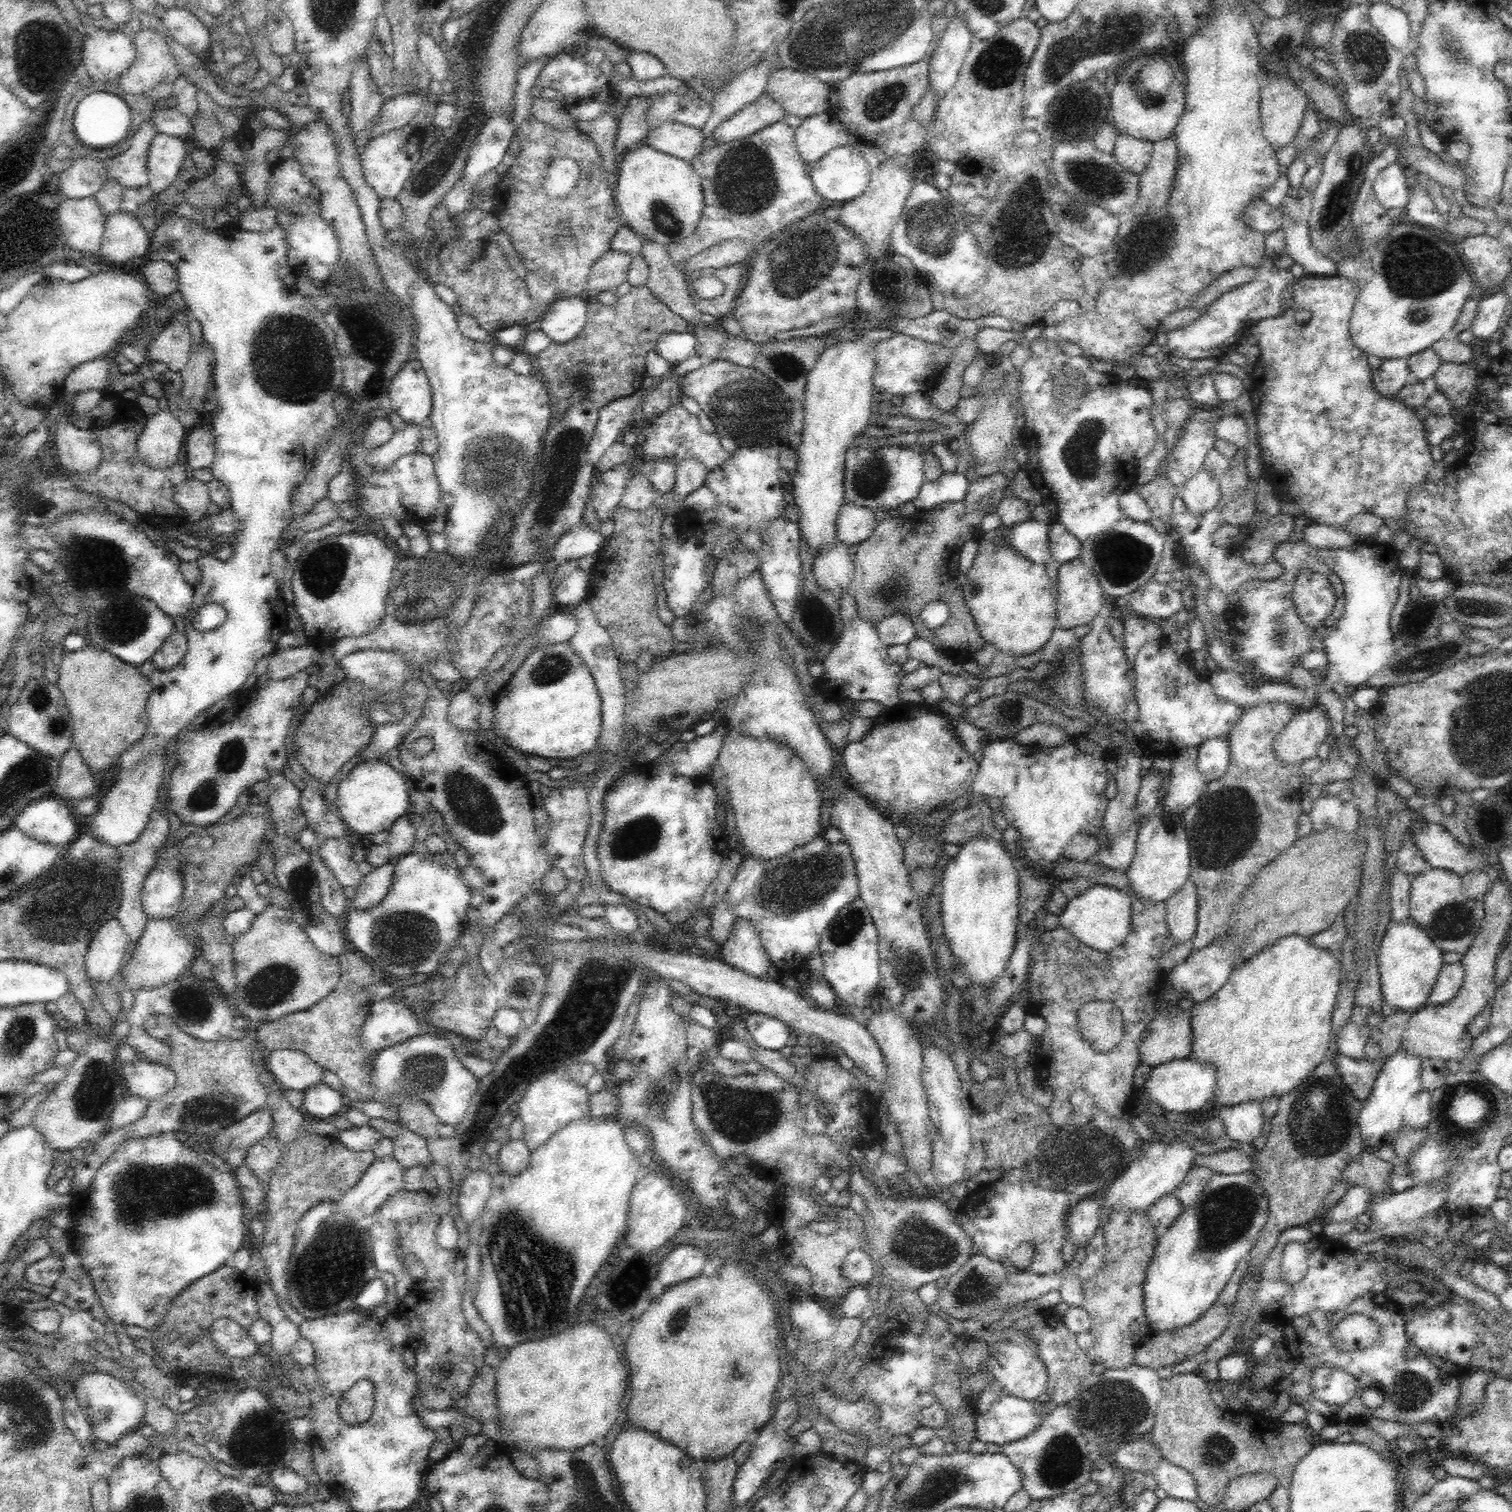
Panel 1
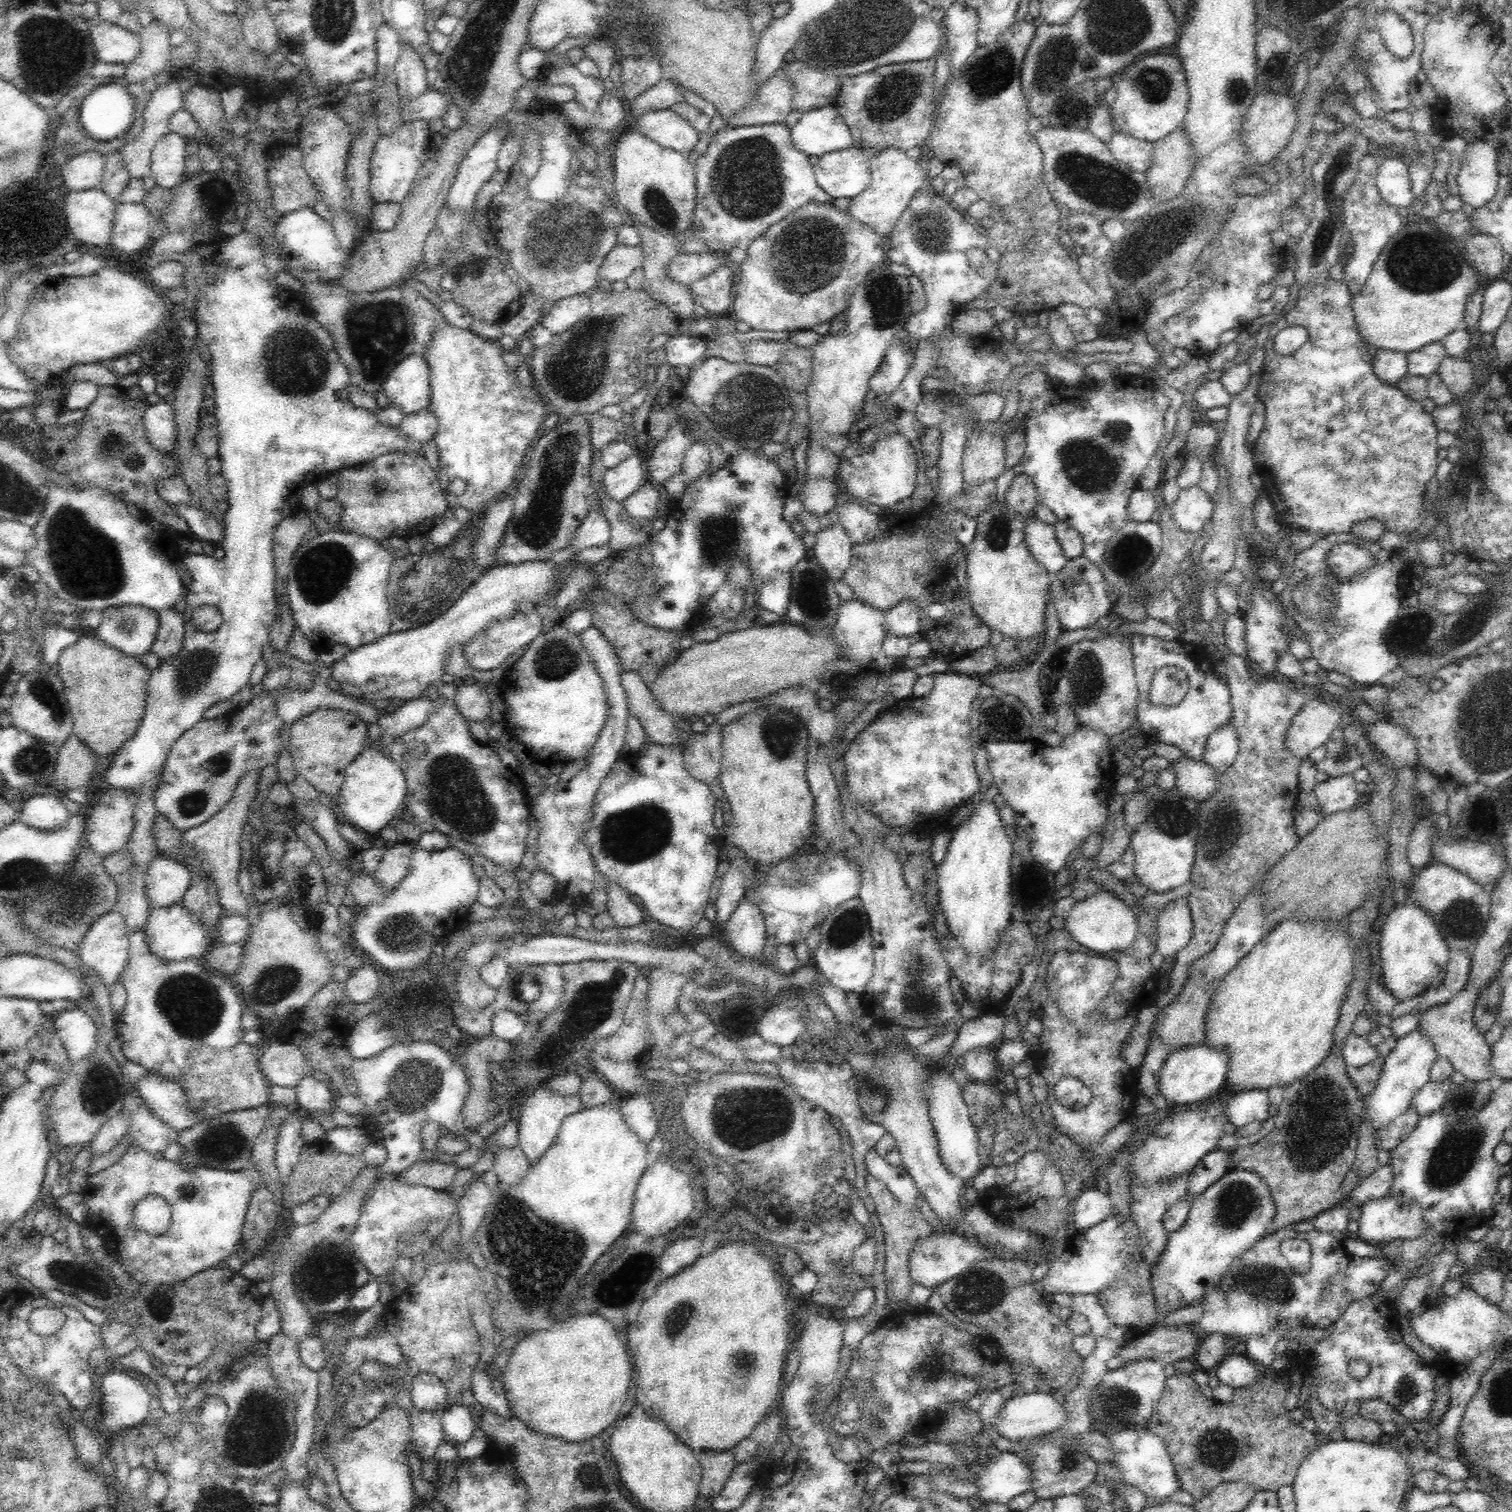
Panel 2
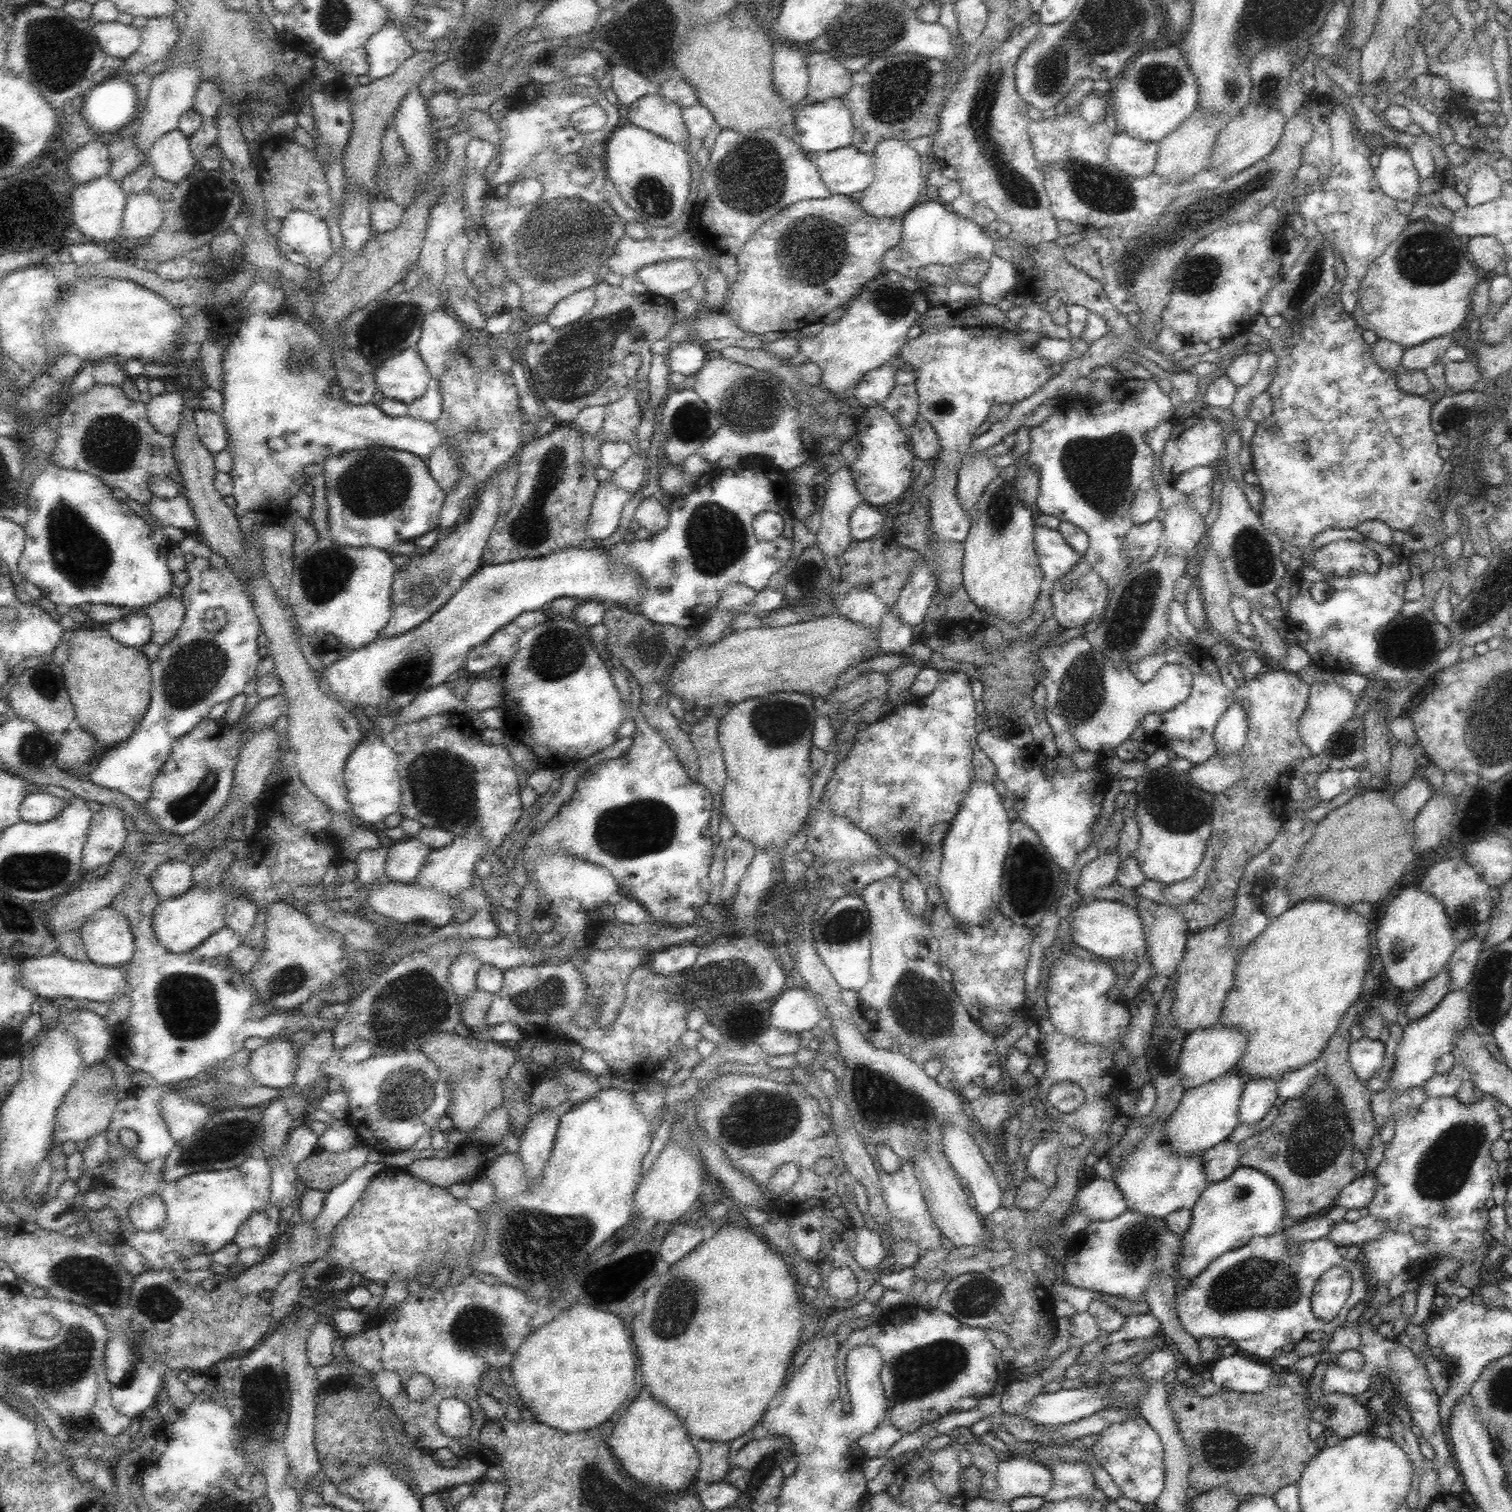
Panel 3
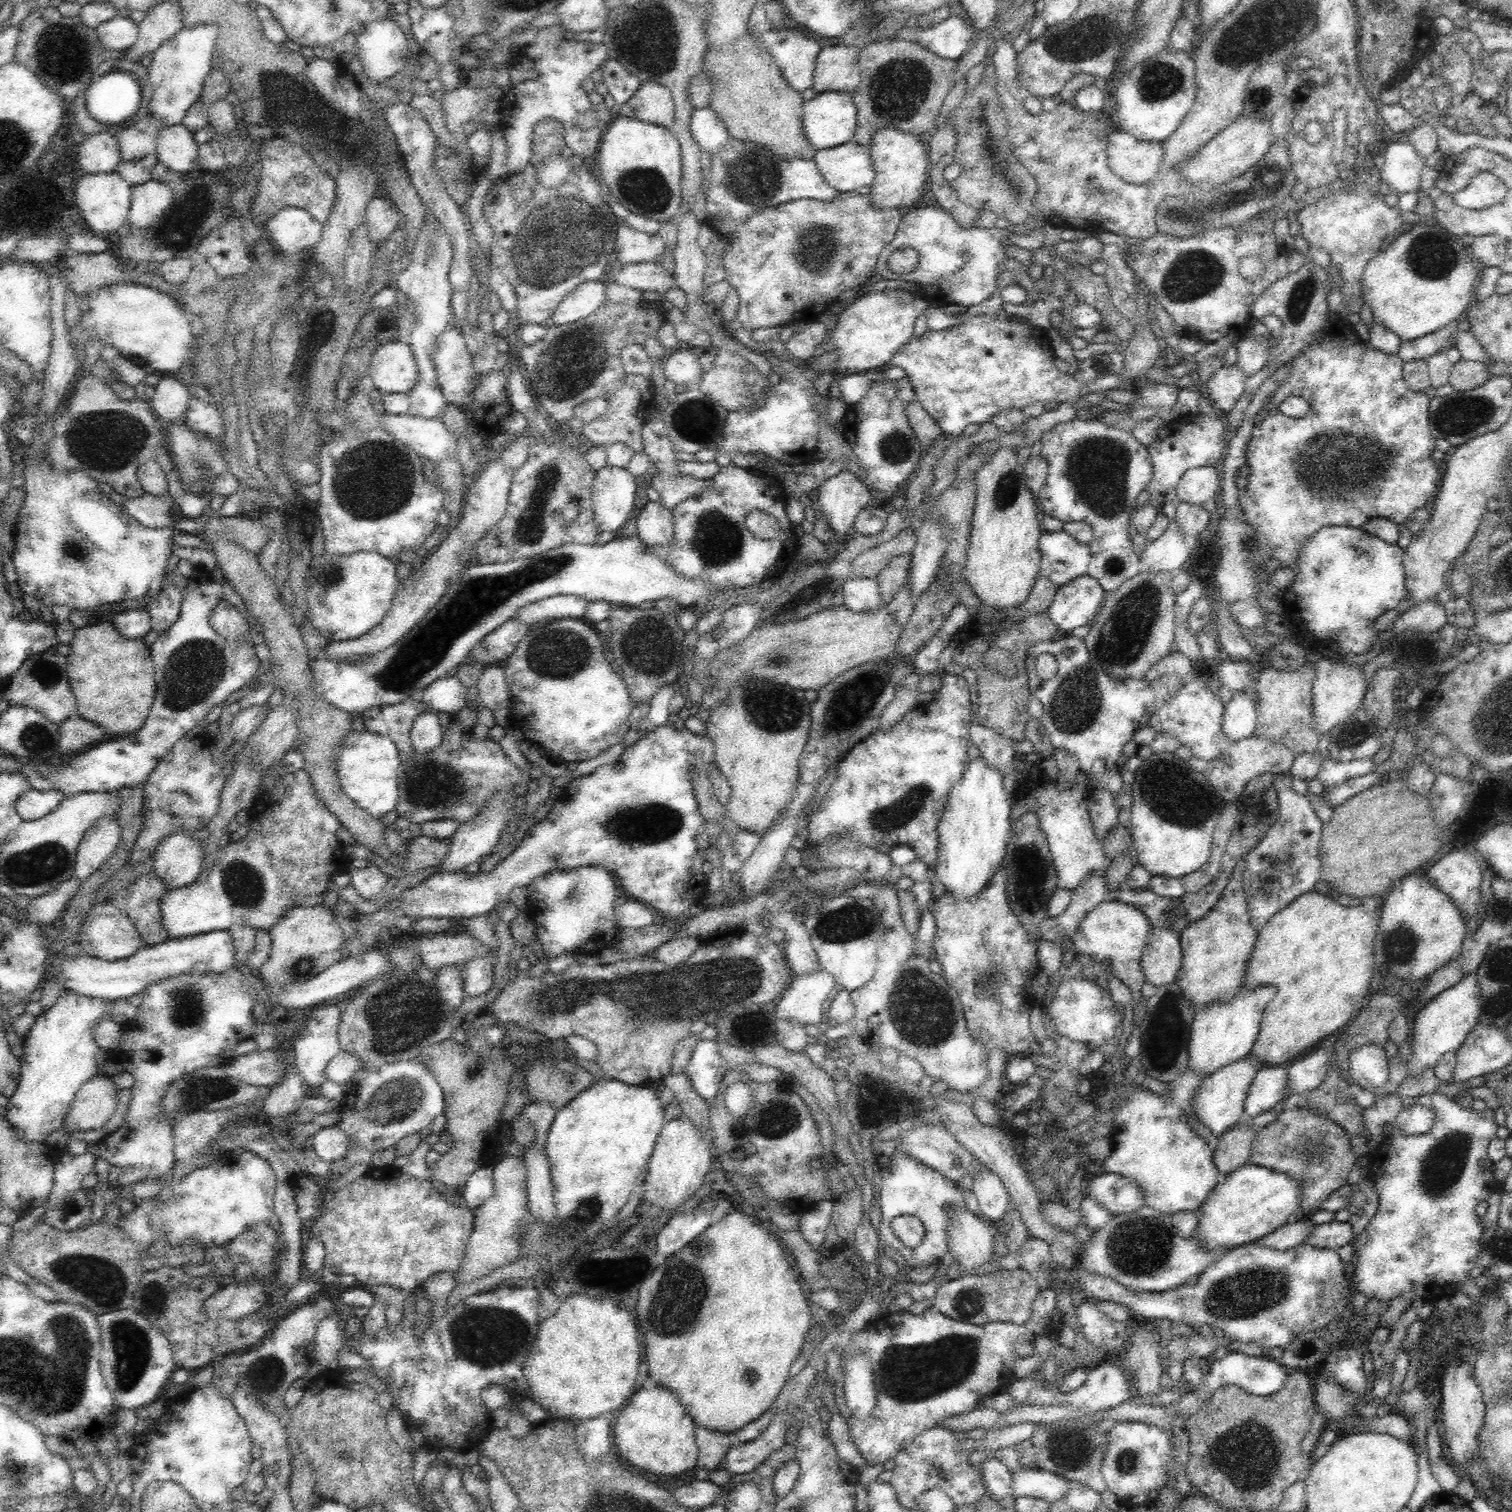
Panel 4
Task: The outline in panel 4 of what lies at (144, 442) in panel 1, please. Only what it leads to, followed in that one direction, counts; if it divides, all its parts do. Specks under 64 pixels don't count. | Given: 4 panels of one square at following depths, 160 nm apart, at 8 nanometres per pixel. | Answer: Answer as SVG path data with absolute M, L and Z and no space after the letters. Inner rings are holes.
M172 376L160 378L160 382L152 382L155 393L150 400L154 414L170 424L185 418L189 402L191 401L188 388Z

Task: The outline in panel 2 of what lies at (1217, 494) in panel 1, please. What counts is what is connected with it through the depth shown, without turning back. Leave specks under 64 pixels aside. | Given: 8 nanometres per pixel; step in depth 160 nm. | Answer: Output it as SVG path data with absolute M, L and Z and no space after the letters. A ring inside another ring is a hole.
M1196 483L1181 489L1178 498L1168 507L1172 521L1181 530L1198 535L1211 520L1215 505L1212 496Z

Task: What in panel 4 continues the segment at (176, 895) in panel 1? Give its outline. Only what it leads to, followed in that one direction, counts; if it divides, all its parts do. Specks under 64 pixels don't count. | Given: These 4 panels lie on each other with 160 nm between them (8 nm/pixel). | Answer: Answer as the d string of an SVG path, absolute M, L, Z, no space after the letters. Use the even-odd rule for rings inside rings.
M180 829L172 833L153 852L153 871L168 889L192 884L202 870L203 843L194 839L194 831Z

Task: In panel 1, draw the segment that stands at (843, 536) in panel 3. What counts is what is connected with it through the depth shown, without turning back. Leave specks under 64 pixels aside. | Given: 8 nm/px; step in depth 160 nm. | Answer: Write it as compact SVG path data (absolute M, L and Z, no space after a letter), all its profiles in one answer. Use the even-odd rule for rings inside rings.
M838 539L832 548L815 557L811 572L818 581L818 586L840 597L852 582L855 573L851 555L850 546Z

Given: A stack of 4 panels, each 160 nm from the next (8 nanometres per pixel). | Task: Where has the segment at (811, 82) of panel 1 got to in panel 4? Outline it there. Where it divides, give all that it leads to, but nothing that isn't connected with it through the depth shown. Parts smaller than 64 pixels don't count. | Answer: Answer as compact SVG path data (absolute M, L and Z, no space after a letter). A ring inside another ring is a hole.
M824 46L814 64L813 86L817 93L834 91L853 94L860 84L860 65L856 48Z

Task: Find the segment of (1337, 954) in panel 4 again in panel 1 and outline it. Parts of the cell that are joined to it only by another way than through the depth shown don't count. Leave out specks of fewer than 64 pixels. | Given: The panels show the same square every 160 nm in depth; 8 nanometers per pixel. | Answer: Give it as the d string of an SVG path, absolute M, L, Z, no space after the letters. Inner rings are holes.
M1298 935L1281 938L1276 941L1276 944L1256 953L1256 956L1245 960L1238 968L1230 972L1227 982L1219 989L1218 993L1215 993L1208 1000L1190 1005L1190 1015L1192 1015L1192 1020L1190 1020L1192 1021L1192 1052L1190 1052L1190 1059L1196 1060L1198 1063L1208 1063L1216 1069L1216 1086L1214 1086L1212 1099L1209 1101L1214 1106L1234 1106L1245 1102L1261 1101L1274 1095L1281 1097L1300 1085L1324 1060L1333 1034L1333 1010L1341 982L1341 957L1336 957L1326 949L1319 949L1308 940L1308 937Z

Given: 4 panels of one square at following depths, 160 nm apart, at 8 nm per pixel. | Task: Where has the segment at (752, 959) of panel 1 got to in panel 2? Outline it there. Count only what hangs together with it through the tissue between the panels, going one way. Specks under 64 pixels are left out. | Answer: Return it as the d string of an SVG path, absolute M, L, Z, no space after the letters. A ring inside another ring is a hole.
M745 896L723 924L722 932L732 951L744 958L755 959L763 955L767 942L765 926L760 909Z

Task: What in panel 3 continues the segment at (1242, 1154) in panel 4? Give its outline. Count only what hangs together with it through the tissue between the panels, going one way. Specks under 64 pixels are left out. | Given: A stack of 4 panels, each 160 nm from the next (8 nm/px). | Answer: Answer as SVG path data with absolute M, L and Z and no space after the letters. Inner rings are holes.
M1230 1139L1203 1150L1202 1163L1204 1163L1204 1173L1209 1183L1228 1178L1240 1166L1239 1154L1238 1143Z

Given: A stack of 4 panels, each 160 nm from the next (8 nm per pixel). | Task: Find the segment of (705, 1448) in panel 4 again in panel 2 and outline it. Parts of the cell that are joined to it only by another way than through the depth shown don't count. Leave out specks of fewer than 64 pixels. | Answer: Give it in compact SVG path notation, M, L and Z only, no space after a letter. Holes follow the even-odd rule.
M731 1449L725 1451L694 1451L694 1456L702 1467L702 1484L699 1486L699 1494L712 1500L722 1492L724 1484L730 1478L733 1468L737 1465L734 1453Z

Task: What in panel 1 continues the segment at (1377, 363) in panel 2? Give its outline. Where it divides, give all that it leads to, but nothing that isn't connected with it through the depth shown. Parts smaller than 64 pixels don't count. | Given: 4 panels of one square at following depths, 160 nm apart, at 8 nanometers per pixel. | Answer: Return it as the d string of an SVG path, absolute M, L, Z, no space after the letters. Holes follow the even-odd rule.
M1406 359L1383 360L1380 368L1373 370L1373 384L1378 393L1388 397L1395 394L1406 384L1413 382Z

